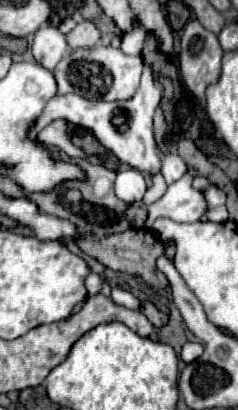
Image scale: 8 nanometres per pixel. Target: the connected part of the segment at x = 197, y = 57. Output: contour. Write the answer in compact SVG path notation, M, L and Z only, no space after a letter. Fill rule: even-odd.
M189 20L181 30L179 72L187 88L203 100L205 88L219 78L221 72L219 40L213 32L205 30L199 20Z

